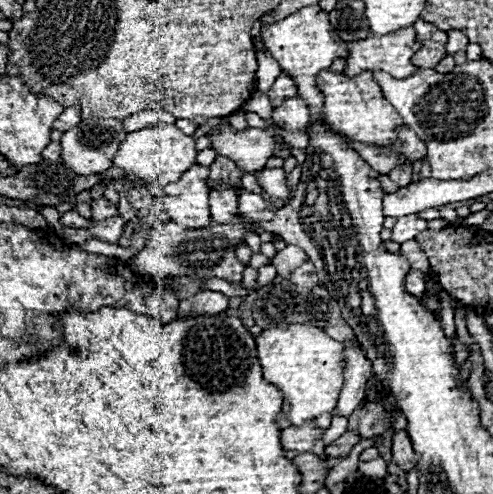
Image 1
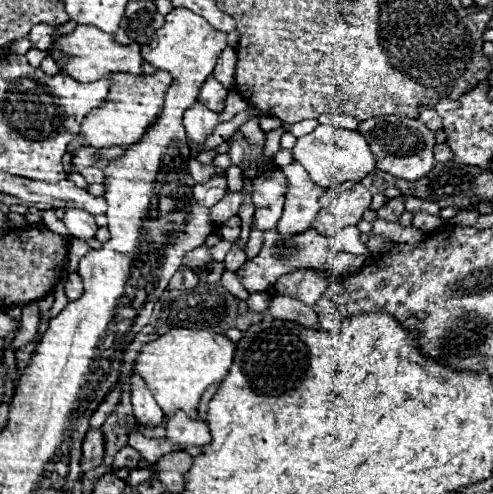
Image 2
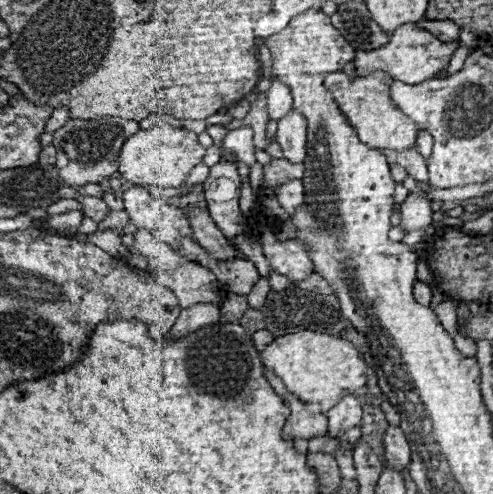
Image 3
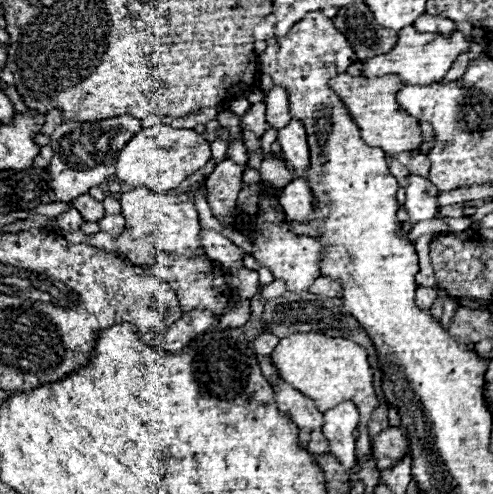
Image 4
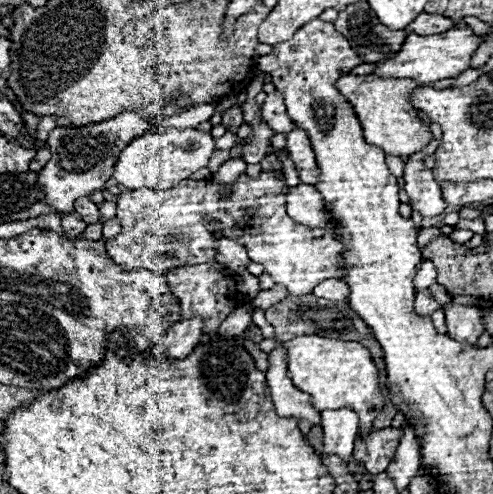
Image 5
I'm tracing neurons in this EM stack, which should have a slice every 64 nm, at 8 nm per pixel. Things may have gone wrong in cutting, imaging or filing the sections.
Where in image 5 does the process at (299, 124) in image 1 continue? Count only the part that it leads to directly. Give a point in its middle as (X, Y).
(300, 152)

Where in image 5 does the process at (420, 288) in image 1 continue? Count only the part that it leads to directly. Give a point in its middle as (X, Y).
(425, 305)

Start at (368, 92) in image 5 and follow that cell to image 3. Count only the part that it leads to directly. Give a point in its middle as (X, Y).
(366, 102)

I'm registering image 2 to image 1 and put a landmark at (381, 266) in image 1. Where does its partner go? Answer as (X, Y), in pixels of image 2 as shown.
(111, 266)

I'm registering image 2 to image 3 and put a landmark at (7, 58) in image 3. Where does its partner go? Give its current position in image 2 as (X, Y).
(485, 58)

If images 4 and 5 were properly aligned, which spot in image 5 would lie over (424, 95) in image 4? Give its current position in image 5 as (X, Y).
(424, 95)

